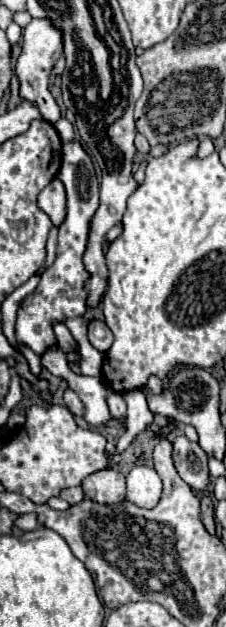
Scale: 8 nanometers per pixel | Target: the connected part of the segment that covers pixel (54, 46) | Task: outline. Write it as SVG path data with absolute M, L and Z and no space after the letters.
M34 18L26 28L24 28L24 44L22 44L22 54L16 62L16 74L20 78L20 96L24 100L30 100L38 106L40 114L44 120L50 124L56 124L60 120L60 108L54 102L50 90L48 90L48 78L54 62L62 56L62 32L50 24L50 20L38 20Z

